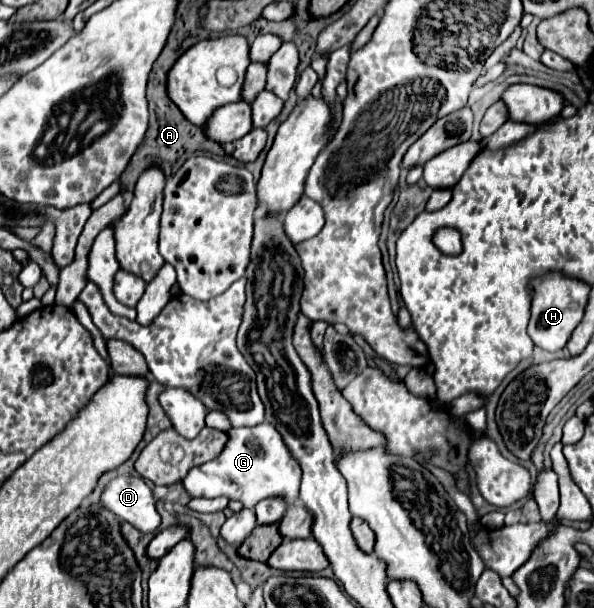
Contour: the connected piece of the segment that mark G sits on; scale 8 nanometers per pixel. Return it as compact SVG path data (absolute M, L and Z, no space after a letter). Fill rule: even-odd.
M263 422L255 428L231 428L227 434L229 442L225 450L215 460L191 468L189 474L181 480L189 496L227 496L231 500L243 502L247 508L253 508L265 498L281 498L289 506L297 504L301 468L297 462L293 462L293 458L289 458L289 450L281 434L269 422Z

